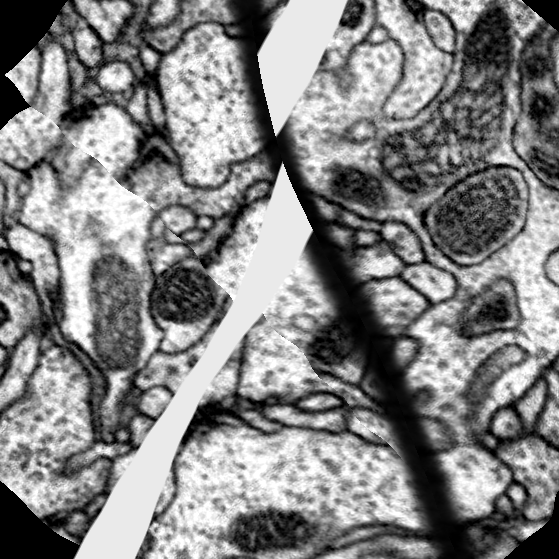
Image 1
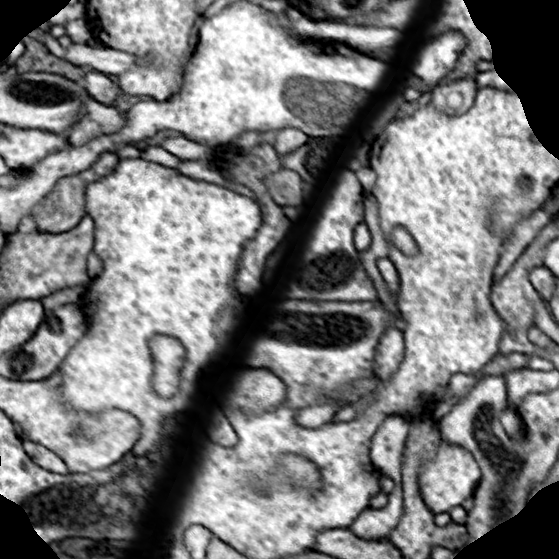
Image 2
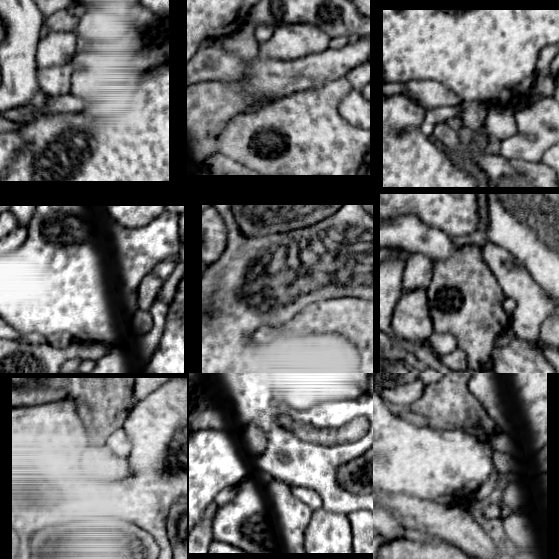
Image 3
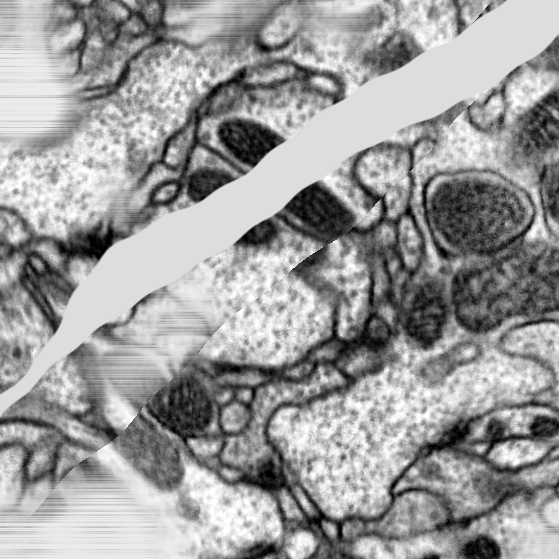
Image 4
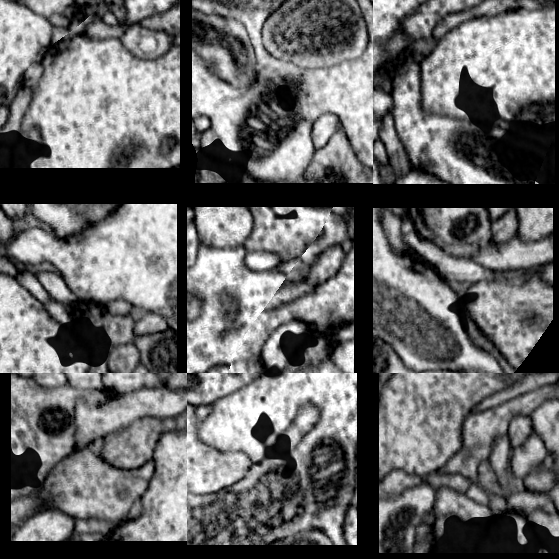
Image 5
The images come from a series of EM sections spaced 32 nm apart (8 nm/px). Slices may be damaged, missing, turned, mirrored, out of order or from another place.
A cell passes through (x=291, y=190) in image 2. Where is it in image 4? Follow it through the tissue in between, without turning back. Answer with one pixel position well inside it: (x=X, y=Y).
(x=231, y=420)

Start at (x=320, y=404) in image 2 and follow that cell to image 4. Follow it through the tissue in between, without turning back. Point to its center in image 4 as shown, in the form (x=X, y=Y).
(x=324, y=84)

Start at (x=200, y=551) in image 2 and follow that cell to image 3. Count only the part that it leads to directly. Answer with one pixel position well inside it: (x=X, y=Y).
(x=119, y=446)

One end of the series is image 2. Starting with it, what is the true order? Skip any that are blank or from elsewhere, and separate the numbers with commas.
2, 5, 4, 1, 3

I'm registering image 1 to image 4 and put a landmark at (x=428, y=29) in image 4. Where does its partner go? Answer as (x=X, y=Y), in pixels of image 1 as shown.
(x=537, y=306)

